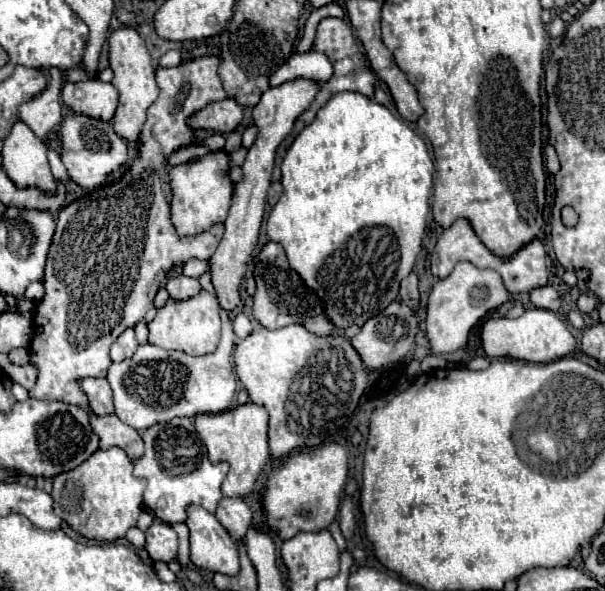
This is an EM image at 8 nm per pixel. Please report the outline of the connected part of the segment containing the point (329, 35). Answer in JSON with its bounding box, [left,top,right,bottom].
[273,17,375,181]

